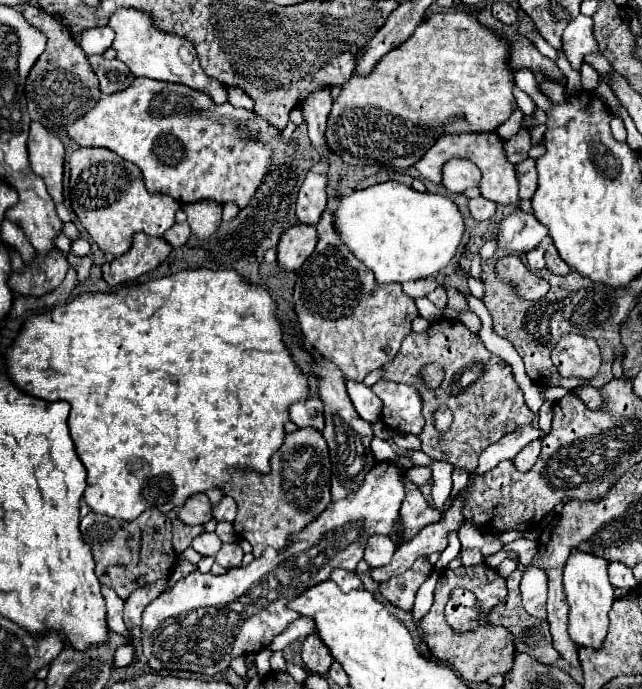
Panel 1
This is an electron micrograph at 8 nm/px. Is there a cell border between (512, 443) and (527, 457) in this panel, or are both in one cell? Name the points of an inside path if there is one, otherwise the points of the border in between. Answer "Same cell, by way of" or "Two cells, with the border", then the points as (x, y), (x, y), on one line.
Two cells, with the border (512, 459), (525, 446), (527, 446), (529, 442), (532, 442), (536, 439), (540, 439)

